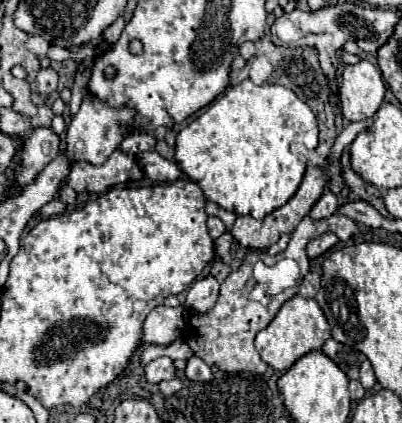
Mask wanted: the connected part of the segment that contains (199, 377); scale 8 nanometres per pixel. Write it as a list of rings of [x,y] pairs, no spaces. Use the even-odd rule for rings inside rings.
[[[191,356],[191,358],[187,360],[185,376],[187,376],[187,380],[191,380],[191,382],[207,382],[207,380],[213,378],[211,368],[209,368],[201,358],[197,358],[197,356]]]

